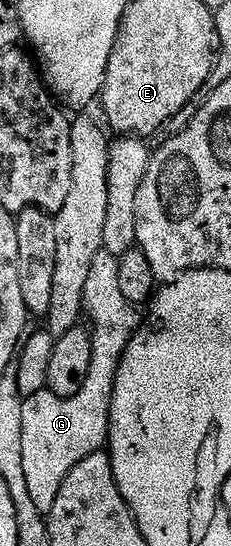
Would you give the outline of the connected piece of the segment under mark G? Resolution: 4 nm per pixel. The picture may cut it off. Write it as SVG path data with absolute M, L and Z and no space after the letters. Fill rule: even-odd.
M100 252L93 260L93 268L89 268L89 276L85 279L85 296L83 297L83 308L85 311L85 318L89 323L91 331L91 344L93 346L93 360L89 364L89 376L85 376L85 384L81 388L81 392L77 392L77 396L72 398L59 398L50 392L41 394L34 394L23 400L25 411L22 413L22 463L25 468L26 487L29 488L30 499L33 500L34 507L37 508L40 514L46 516L51 513L53 503L57 501L57 492L61 488L61 484L65 484L65 476L69 476L69 472L73 472L73 468L77 468L77 464L81 460L85 460L85 456L93 456L100 453L107 446L107 429L111 423L111 401L113 400L113 392L115 391L115 381L117 380L117 368L123 359L125 348L129 344L129 340L139 328L141 321L140 315L135 315L136 307L132 303L125 300L125 295L121 292L119 281L117 280L117 264L119 263L118 257L114 254Z

